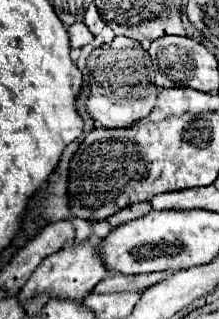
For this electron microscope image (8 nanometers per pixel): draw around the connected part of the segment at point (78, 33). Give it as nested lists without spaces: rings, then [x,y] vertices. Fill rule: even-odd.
[[[73,23],[73,27],[69,27],[67,33],[69,33],[69,39],[71,39],[71,47],[83,47],[83,45],[93,41],[93,35],[85,27],[85,23]]]

